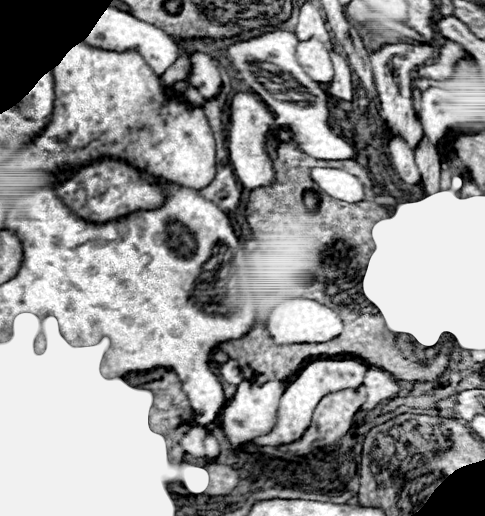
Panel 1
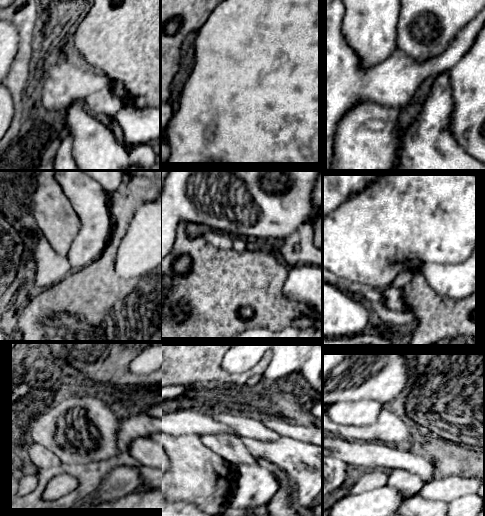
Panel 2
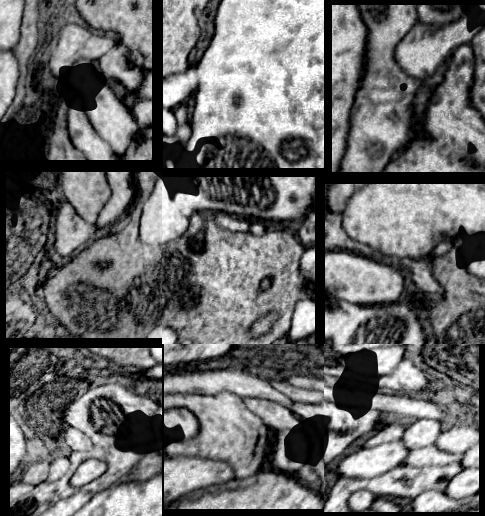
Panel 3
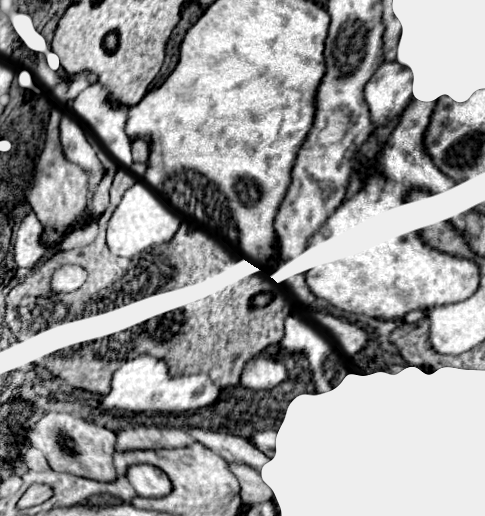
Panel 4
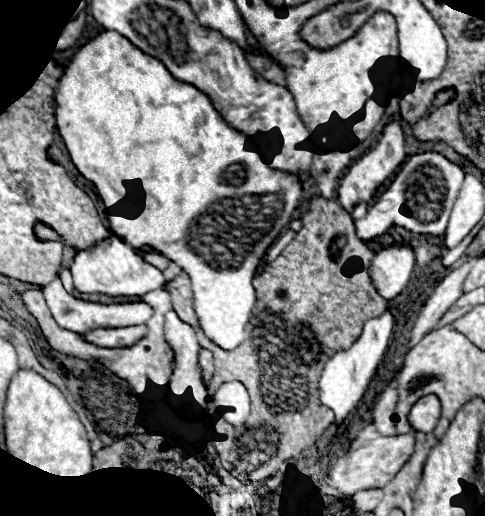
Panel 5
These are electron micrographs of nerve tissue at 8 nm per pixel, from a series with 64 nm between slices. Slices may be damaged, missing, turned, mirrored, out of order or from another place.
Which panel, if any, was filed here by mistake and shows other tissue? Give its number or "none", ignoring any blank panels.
none

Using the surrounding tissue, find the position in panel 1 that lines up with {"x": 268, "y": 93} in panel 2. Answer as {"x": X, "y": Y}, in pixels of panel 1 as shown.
{"x": 115, "y": 298}

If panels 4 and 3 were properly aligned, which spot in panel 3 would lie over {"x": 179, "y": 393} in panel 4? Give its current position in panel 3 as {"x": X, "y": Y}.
{"x": 205, "y": 346}

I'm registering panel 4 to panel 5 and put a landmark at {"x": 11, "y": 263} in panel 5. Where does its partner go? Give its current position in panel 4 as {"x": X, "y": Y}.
{"x": 63, "y": 32}

